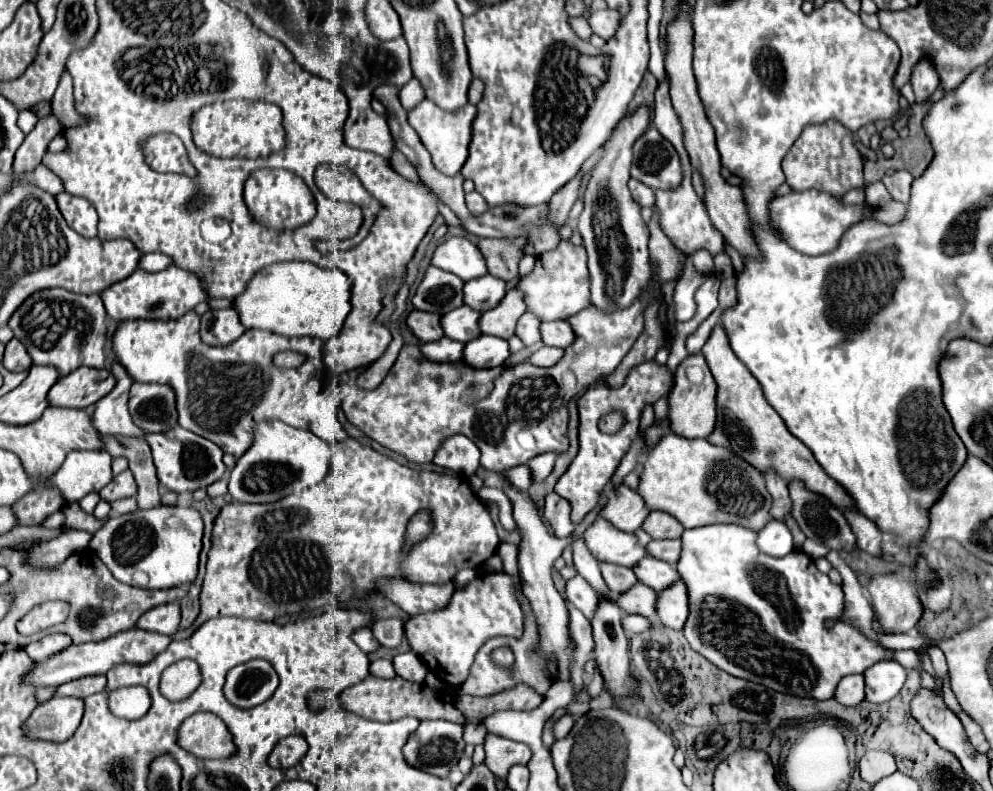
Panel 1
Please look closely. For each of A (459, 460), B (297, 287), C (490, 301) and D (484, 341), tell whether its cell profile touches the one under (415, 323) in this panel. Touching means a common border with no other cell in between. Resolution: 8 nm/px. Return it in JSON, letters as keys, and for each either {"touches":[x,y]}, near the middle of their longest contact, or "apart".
{"A":"apart","B":"apart","C":"apart","D":"apart"}

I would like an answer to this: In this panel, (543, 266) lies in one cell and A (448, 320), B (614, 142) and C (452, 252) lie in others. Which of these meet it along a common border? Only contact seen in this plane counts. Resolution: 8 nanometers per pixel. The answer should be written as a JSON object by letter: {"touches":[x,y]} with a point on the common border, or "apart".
{"A":"apart","B":{"touches":[589,273]},"C":"apart"}

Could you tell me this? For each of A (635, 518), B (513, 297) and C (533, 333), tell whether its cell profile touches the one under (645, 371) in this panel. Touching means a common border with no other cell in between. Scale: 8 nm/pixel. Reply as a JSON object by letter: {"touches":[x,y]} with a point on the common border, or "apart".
{"A":{"touches":[602,490]},"B":"apart","C":"apart"}

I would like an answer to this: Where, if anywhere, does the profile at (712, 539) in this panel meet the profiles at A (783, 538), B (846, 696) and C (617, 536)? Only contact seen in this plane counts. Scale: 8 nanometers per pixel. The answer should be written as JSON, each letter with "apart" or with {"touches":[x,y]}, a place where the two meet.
{"A":{"touches":[767,553]},"B":{"touches":[843,678]},"C":"apart"}

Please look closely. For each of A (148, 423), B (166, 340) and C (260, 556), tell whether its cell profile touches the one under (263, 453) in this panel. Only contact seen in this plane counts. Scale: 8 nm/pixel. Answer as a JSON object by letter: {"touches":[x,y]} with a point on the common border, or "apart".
{"A":"apart","B":{"touches":[262,420]},"C":{"touches":[313,485]}}

